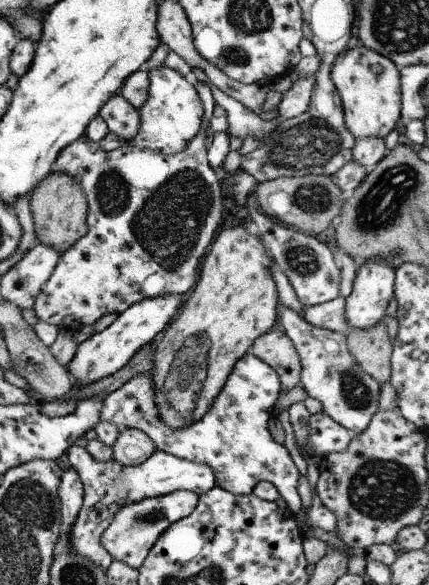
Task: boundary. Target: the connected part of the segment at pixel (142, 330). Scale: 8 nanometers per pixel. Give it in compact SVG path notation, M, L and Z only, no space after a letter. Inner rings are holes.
M167 295L143 299L118 314L115 321L104 331L92 334L84 340L77 347L72 361L67 365L73 381L86 386L122 369L141 347L156 338L156 335L166 328L168 321L182 307L180 298L179 295Z

